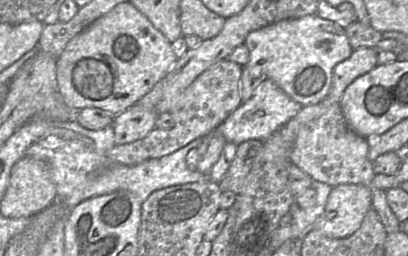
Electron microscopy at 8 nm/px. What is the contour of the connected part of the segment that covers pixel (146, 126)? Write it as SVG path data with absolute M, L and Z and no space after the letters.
M134 104L124 112L114 116L115 145L123 145L144 138L155 128L157 112L154 108L145 108Z

